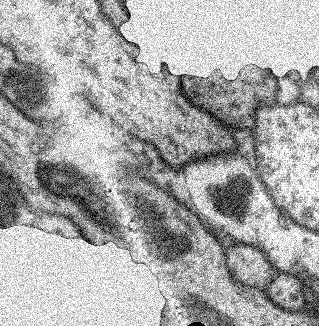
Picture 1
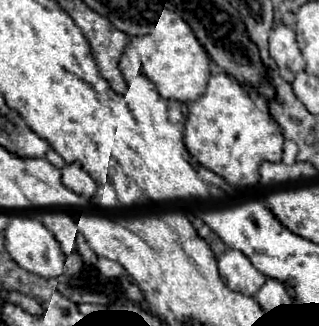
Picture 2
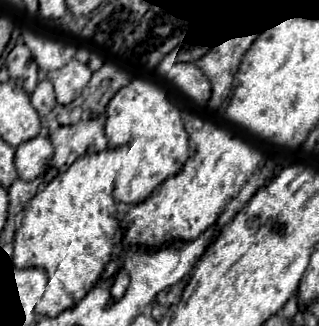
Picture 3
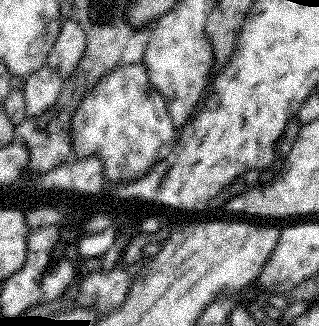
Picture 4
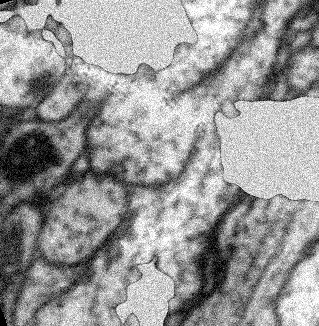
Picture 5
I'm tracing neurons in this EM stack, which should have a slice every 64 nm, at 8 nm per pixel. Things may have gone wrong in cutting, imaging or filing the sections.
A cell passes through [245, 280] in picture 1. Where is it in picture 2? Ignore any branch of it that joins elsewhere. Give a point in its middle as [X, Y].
[235, 268]

